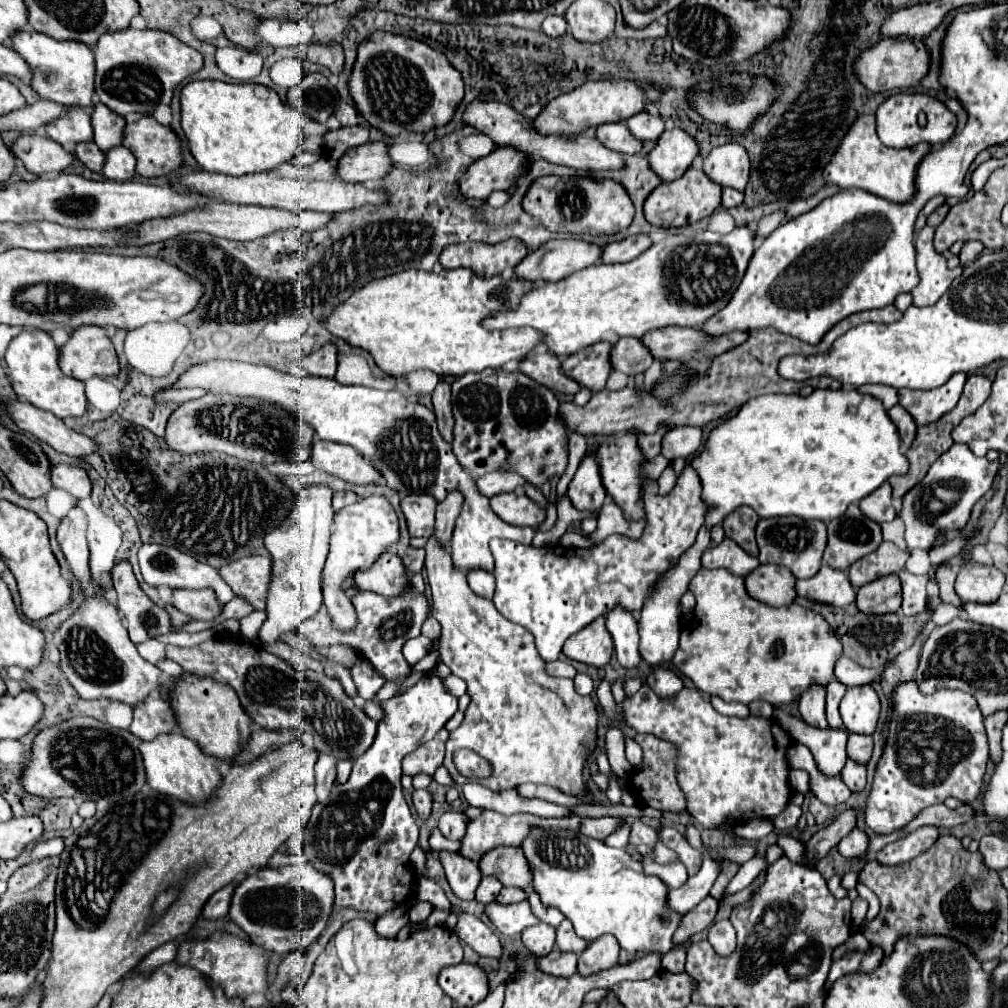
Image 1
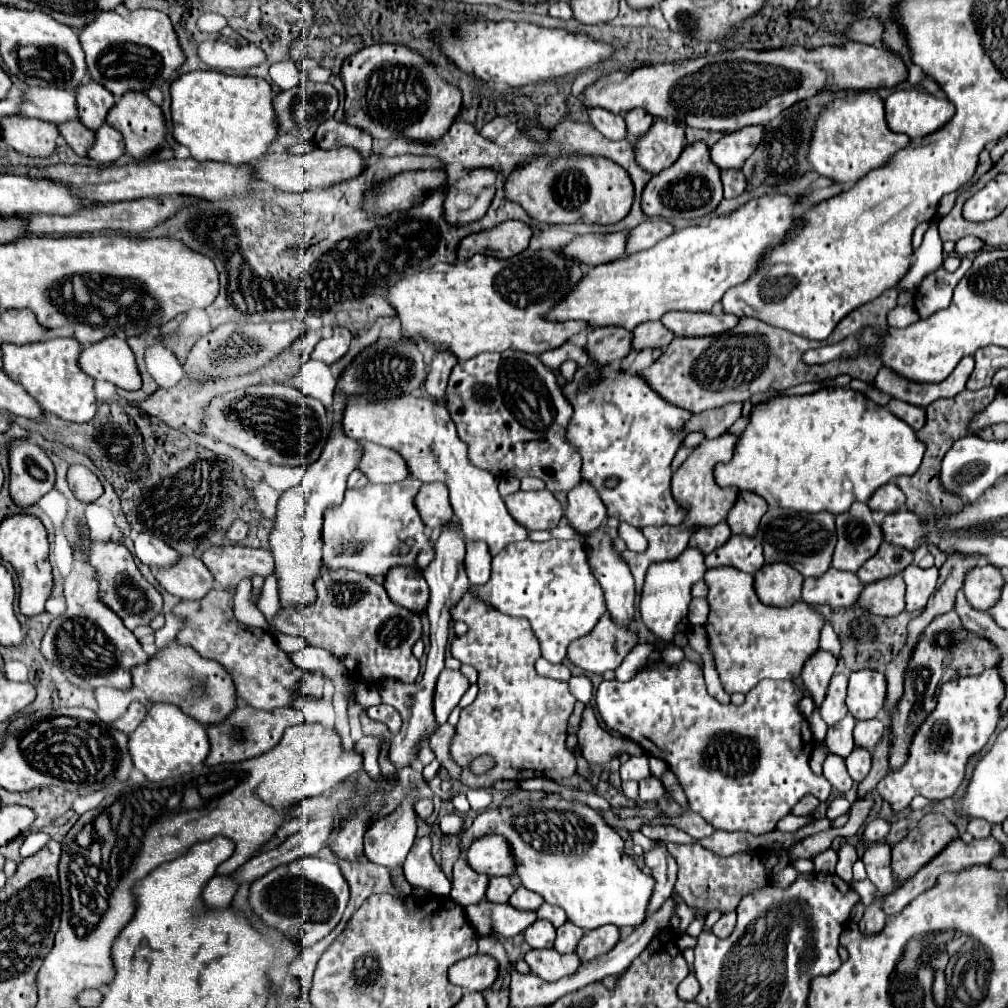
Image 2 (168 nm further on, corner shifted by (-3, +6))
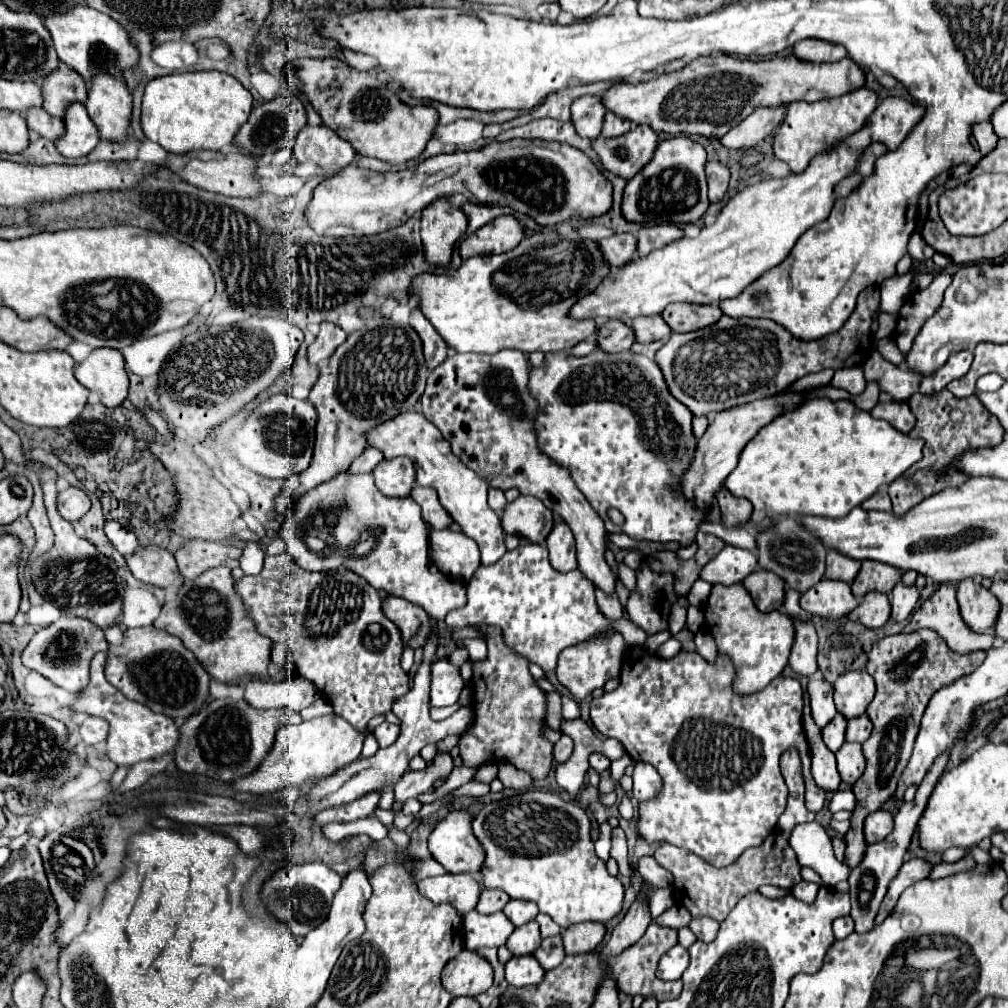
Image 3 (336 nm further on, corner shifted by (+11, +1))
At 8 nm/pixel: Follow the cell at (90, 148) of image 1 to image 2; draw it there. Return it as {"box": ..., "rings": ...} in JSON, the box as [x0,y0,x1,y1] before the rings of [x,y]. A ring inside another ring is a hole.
{"box":[59,120,95,156],"rings":[[[77,120],[75,124],[61,124],[59,132],[79,156],[87,156],[89,148],[95,144],[95,132],[91,132],[89,128],[83,128],[83,124]]]}

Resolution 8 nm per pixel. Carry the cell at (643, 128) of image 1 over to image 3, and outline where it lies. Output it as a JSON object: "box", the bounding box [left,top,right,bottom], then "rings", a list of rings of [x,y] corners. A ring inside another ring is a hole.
{"box":[601,111,631,137],"rings":[[[607,111],[605,123],[603,123],[603,131],[601,131],[605,137],[619,137],[621,133],[627,133],[629,129],[631,129],[631,121],[621,119],[615,113]]]}

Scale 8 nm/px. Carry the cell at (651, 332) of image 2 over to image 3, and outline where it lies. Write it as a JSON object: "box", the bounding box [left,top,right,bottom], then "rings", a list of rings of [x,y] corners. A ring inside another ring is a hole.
{"box":[631,315,671,343],"rings":[[[649,315],[649,317],[635,317],[631,321],[635,333],[637,333],[637,341],[639,343],[651,343],[663,337],[671,335],[671,327],[665,323],[665,319],[661,315]]]}

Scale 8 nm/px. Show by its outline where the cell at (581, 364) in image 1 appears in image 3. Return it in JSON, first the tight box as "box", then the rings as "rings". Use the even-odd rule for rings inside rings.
{"box":[597,319,635,353],"rings":[[[609,319],[599,327],[597,343],[601,349],[607,349],[609,353],[629,351],[631,345],[635,343],[635,331],[631,329],[631,325],[619,319]]]}

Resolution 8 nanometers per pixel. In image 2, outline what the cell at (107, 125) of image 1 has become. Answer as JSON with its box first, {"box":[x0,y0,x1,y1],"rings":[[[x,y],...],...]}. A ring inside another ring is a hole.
{"box":[77,82,115,132],"rings":[[[89,82],[77,88],[77,104],[81,122],[95,132],[95,128],[105,122],[109,110],[115,106],[115,96],[111,96],[111,92],[103,86]]]}

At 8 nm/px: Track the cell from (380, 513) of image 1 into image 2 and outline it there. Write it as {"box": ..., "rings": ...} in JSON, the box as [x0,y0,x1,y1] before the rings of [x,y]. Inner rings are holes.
{"box":[323,478,429,576],"rings":[[[407,478],[397,484],[367,484],[359,490],[347,490],[341,506],[325,512],[323,522],[323,566],[327,570],[355,570],[367,576],[385,576],[393,566],[415,566],[415,558],[419,550],[429,542],[425,536],[425,526],[419,518],[419,512],[413,504],[413,498],[419,490],[421,482],[415,478]]]}

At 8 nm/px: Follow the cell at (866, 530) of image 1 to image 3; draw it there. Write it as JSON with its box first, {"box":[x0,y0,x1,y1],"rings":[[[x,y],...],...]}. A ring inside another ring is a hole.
{"box":[827,553,861,583],"rings":[[[827,553],[827,573],[829,579],[839,579],[851,583],[861,569],[861,561],[849,561],[849,557],[841,557],[841,553]]]}

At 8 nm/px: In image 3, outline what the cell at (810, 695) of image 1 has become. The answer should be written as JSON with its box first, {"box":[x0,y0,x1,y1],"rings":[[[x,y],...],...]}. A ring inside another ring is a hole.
{"box":[789,619,817,677],"rings":[[[793,619],[795,641],[789,657],[789,665],[797,675],[809,677],[817,671],[817,633],[811,621]]]}

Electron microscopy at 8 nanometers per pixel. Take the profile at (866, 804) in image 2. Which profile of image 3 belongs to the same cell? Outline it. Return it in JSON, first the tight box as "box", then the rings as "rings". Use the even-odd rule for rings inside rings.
{"box":[845,629,985,869],"rings":[[[919,629],[911,635],[893,635],[877,641],[869,651],[867,673],[877,683],[877,693],[871,705],[867,707],[867,715],[873,721],[873,733],[863,743],[863,753],[867,757],[867,769],[863,777],[853,785],[853,793],[857,797],[857,809],[851,817],[851,829],[847,831],[847,851],[845,851],[845,865],[855,869],[865,855],[867,843],[863,835],[863,821],[865,817],[881,809],[881,805],[893,797],[897,789],[897,781],[909,761],[911,747],[915,735],[919,731],[919,723],[923,711],[933,697],[935,691],[947,687],[949,683],[957,681],[963,675],[973,673],[985,659],[985,651],[973,651],[967,655],[959,655],[951,651],[943,637],[939,637],[933,629]]]}

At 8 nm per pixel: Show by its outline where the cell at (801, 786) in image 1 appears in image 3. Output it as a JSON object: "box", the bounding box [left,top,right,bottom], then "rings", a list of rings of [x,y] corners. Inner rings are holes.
{"box":[807,679,835,727],"rings":[[[811,679],[807,685],[809,699],[811,699],[811,713],[817,725],[825,727],[835,717],[835,703],[833,703],[833,685],[827,681]]]}

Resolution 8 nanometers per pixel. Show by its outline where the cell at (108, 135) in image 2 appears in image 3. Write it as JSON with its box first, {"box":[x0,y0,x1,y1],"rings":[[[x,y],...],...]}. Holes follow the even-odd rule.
{"box":[55,103,99,157],"rings":[[[71,103],[65,109],[65,133],[55,141],[57,151],[63,157],[83,157],[95,149],[99,143],[99,133],[89,119],[83,103]]]}

